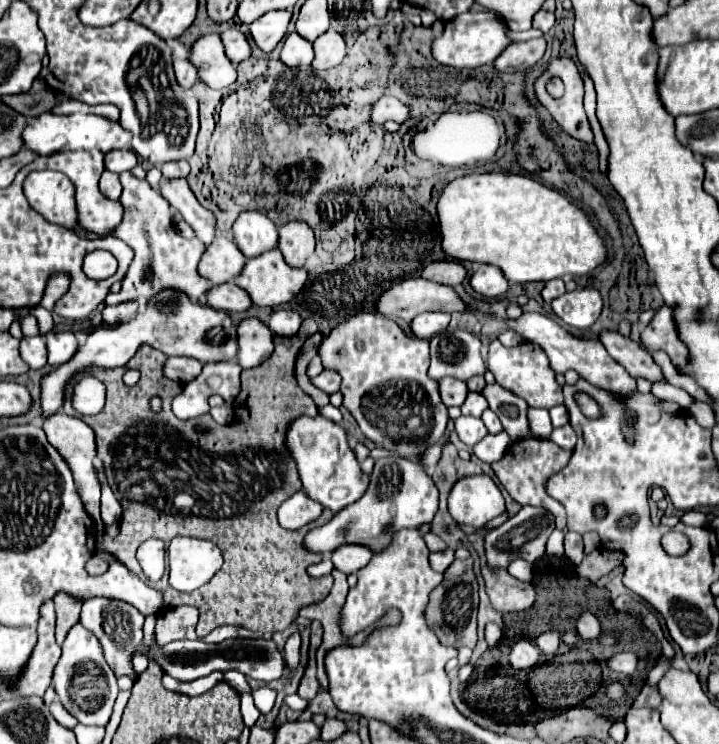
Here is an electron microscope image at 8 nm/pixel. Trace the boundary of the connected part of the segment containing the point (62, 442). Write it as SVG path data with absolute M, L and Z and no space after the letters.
M57 413L57 415L51 415L49 419L45 419L43 423L43 431L47 435L47 441L67 459L67 461L73 461L73 475L77 479L77 487L81 491L81 499L85 503L85 509L87 513L95 519L96 535L101 536L105 532L105 525L100 515L100 497L101 487L97 483L97 477L95 477L95 469L93 469L93 457L95 457L95 433L89 425L85 425L81 419L75 419L75 417L69 417L65 413Z

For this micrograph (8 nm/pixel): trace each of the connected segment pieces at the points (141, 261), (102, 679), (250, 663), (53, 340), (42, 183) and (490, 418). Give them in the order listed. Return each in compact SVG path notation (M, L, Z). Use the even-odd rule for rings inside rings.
M121 173L121 185L123 193L119 201L123 205L123 219L111 231L111 235L123 239L135 251L135 257L121 283L121 291L109 293L105 305L119 305L127 301L137 301L141 297L149 301L151 297L159 295L163 289L181 291L193 303L203 305L205 303L203 297L205 291L209 289L209 283L207 279L201 279L201 275L197 275L197 263L205 251L205 245L199 239L189 241L179 235L173 223L169 203L145 179L135 179L131 173Z
M77 623L71 627L63 641L63 655L53 671L53 689L61 699L61 705L83 725L107 725L115 697L119 693L117 679L111 667L103 659L101 645L95 635L85 635L85 629Z
M153 639L153 643L149 645L149 659L155 661L163 673L171 675L173 679L185 683L185 681L195 681L199 677L205 677L213 671L239 671L251 679L257 681L273 681L279 679L283 673L283 655L277 651L273 641L265 641L265 639L225 639L223 643L205 643L201 639L197 641L171 641L165 647L157 645L157 641Z
M49 331L49 333L45 333L45 341L47 341L51 367L59 367L61 363L69 361L79 347L77 339L71 331L57 331L57 333Z
M31 171L23 183L23 193L29 205L47 221L75 231L81 239L101 239L79 225L75 187L65 175L57 171Z
M487 409L487 411L481 415L481 419L483 419L483 423L485 423L485 427L487 427L487 431L489 431L491 435L497 435L497 433L503 431L499 417L497 417L491 409Z

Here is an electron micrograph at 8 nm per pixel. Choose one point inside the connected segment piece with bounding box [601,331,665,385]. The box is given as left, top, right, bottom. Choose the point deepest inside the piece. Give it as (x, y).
(638, 361)

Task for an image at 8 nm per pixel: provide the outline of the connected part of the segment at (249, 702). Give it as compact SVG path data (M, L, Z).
M241 693L241 713L243 713L243 721L247 727L255 725L257 717L259 717L259 711L253 703L253 695L251 693Z

